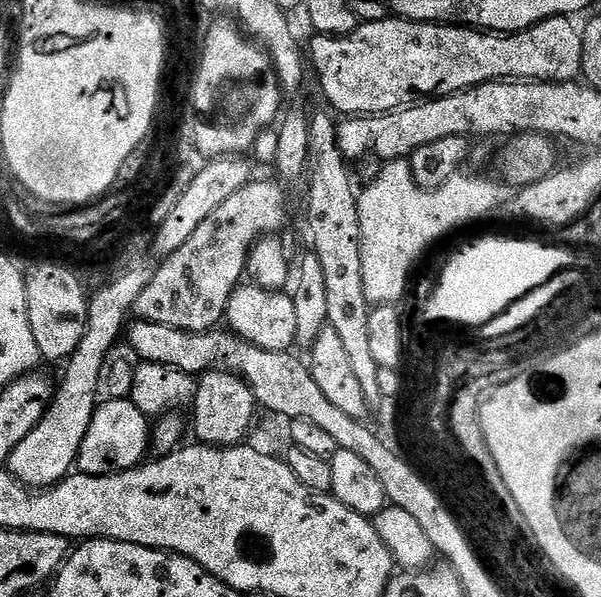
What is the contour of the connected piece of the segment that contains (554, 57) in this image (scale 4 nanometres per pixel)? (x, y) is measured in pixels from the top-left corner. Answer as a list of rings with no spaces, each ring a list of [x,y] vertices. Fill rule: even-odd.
[[[552,16],[523,32],[490,34],[456,24],[427,24],[390,18],[383,22],[358,23],[349,36],[314,35],[309,48],[307,44],[307,56],[312,71],[313,68],[317,71],[321,92],[330,104],[328,107],[334,113],[345,112],[341,114],[349,118],[380,116],[382,112],[395,112],[398,108],[412,105],[418,98],[450,96],[468,88],[478,88],[480,84],[492,80],[546,80],[549,84],[576,81],[582,75],[583,42],[581,32],[573,22],[567,16]]]

